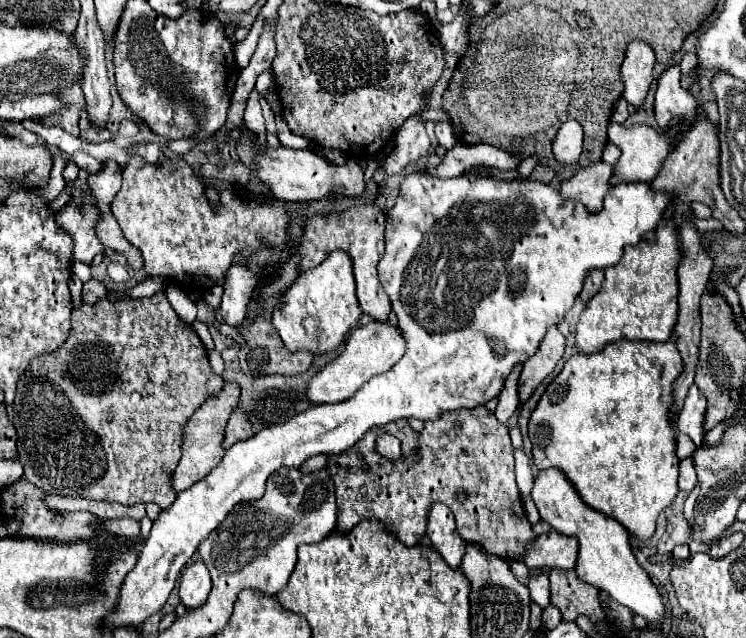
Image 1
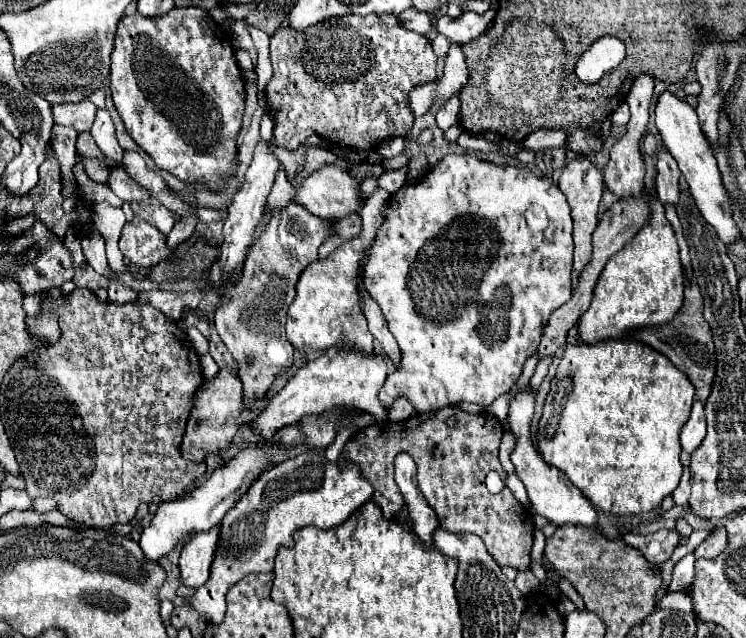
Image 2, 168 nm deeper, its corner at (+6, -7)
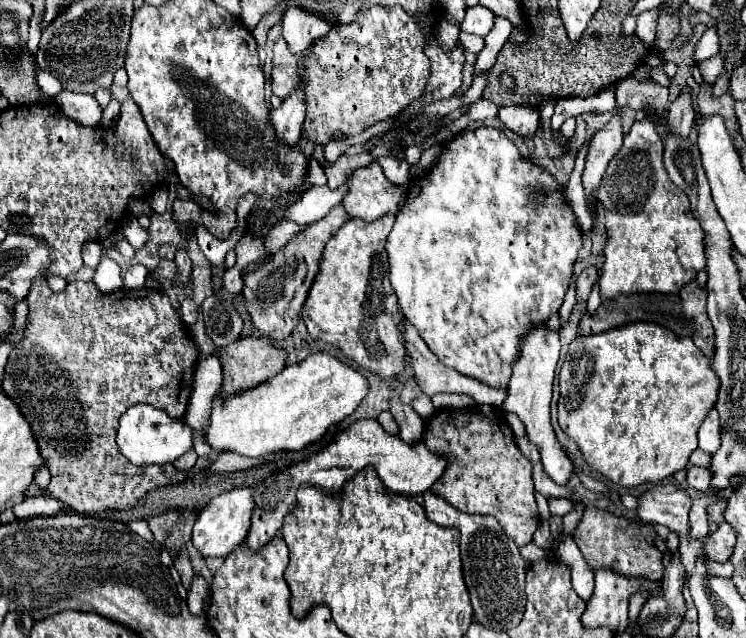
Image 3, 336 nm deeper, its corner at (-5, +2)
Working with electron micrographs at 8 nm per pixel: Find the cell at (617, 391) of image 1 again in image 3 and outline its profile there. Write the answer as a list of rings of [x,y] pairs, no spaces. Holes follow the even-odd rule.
[[[633,322],[627,326],[619,326],[613,328],[611,332],[599,332],[599,334],[591,334],[591,336],[577,336],[571,344],[569,344],[569,352],[565,356],[561,374],[559,374],[559,388],[561,388],[561,396],[559,396],[559,424],[561,428],[567,432],[569,438],[573,438],[587,464],[603,474],[609,476],[609,480],[613,480],[615,484],[623,486],[623,488],[635,488],[643,482],[661,482],[663,478],[675,474],[681,468],[687,468],[689,464],[689,456],[691,452],[697,448],[697,430],[703,422],[703,418],[707,418],[709,410],[715,408],[717,402],[717,394],[719,394],[719,378],[711,368],[709,358],[691,342],[691,338],[677,338],[677,334],[673,330],[667,330],[665,326],[659,324],[651,324],[651,322]]]

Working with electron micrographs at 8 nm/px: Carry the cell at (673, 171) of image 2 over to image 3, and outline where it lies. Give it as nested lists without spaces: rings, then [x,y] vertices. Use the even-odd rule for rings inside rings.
[[[683,88],[681,94],[671,102],[669,106],[669,126],[673,130],[673,134],[679,134],[679,136],[685,136],[689,134],[695,118],[697,118],[697,110],[693,106],[693,96],[691,96],[691,88]]]

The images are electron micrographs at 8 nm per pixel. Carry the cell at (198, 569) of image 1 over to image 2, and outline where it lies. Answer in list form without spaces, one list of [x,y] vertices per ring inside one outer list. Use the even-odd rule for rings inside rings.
[[[218,527],[210,529],[208,533],[196,533],[182,549],[180,553],[180,579],[182,585],[200,589],[208,575],[212,565],[212,555],[218,541]]]

